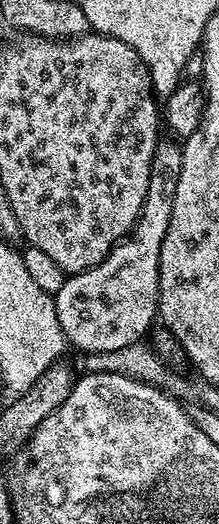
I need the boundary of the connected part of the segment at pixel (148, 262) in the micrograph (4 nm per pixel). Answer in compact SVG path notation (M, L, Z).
M171 141L156 143L150 168L150 188L146 188L146 200L131 234L117 242L97 266L65 277L65 282L54 290L58 324L62 324L67 345L81 350L85 356L118 352L118 348L139 342L157 321L162 240L166 240L166 228L170 228L184 156L183 145L179 141Z

